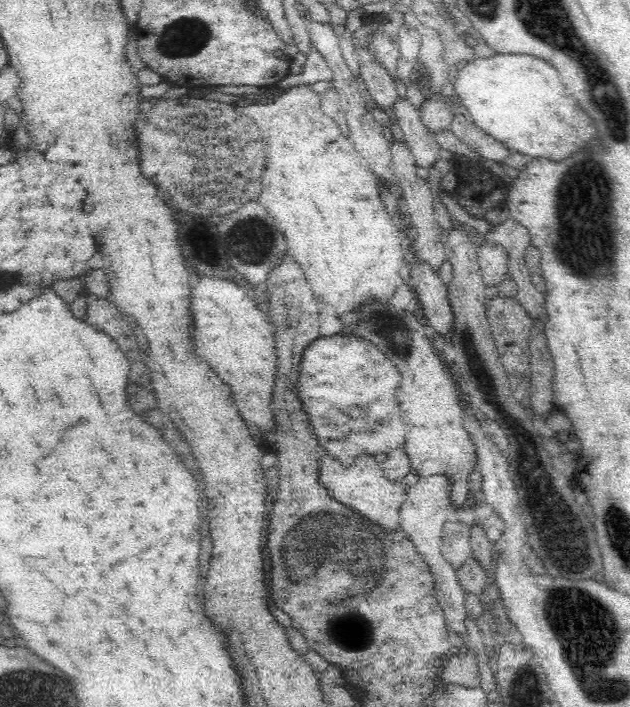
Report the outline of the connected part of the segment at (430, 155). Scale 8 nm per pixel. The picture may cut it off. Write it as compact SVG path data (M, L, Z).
M398 97L394 104L394 116L402 130L403 139L408 143L414 156L415 164L429 170L439 160L441 148L421 122L414 104L407 98Z

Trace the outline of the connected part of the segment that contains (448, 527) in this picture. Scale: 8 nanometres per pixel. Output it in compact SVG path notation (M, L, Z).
M462 521L445 522L440 542L440 553L455 570L458 570L471 555L470 529L471 526Z

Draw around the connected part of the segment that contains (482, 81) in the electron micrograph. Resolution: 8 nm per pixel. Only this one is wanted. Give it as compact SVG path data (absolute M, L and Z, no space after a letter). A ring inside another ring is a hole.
M496 53L491 57L475 58L455 69L453 74L454 94L462 111L472 117L475 126L499 140L511 152L530 156L532 159L544 156L550 160L562 160L572 152L586 148L586 144L596 136L594 122L582 112L582 108L566 92L566 88L560 86L558 70L540 58L526 54Z

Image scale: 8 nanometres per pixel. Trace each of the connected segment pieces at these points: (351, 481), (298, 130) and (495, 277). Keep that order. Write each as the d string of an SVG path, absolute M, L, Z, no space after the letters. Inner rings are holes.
M321 449L318 461L318 481L325 486L328 494L344 506L355 510L364 518L375 522L384 532L396 532L400 527L400 506L406 498L410 486L400 480L398 483L389 481L383 473L380 463L374 460L372 456L364 454L354 458L354 464L343 466L337 459L327 455L325 450Z
M300 85L290 87L290 89L281 90L274 94L274 102L270 104L250 104L240 111L250 118L263 143L263 152L266 158L266 170L263 170L262 182L263 188L260 192L260 204L269 212L269 215L278 224L282 224L282 234L286 240L287 252L301 266L304 271L306 280L310 283L313 295L317 304L331 304L336 308L336 314L344 314L344 312L352 312L354 308L358 308L362 302L380 301L386 302L394 296L394 292L398 286L405 284L403 249L401 248L401 234L397 226L390 218L388 211L382 204L379 186L379 180L372 170L368 170L360 165L361 155L356 151L354 145L350 142L349 137L344 136L339 130L338 124L331 120L323 113L320 103L320 95L316 94L311 85Z
M482 243L477 249L477 261L483 274L485 286L500 286L506 281L508 257L505 248L496 244Z

